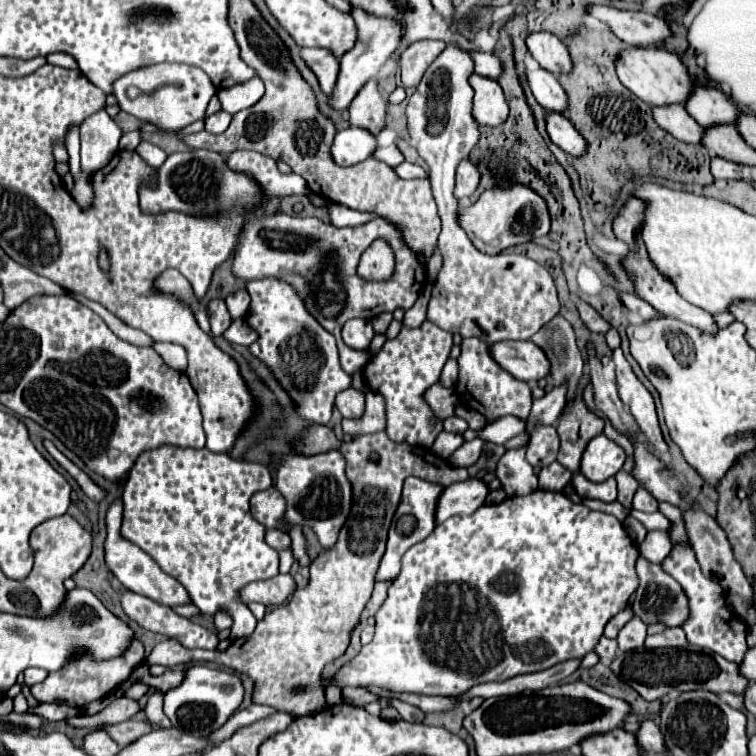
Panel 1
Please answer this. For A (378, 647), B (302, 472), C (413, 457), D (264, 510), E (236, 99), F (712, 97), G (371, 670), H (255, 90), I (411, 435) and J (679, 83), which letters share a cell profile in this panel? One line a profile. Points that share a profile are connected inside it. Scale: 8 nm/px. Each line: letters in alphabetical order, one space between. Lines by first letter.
A G
B
C
D
E H
F
I
J

